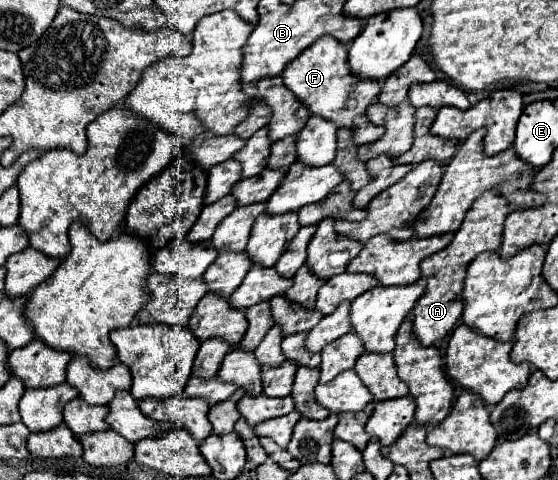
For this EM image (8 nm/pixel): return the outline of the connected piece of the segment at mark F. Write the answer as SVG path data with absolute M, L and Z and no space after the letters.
M322 37L316 43L312 43L306 51L302 51L282 73L284 85L298 97L302 105L312 115L318 115L322 119L332 121L338 127L348 127L354 129L354 141L358 145L362 143L372 143L376 141L384 129L374 127L366 119L366 107L374 103L374 99L380 93L378 83L358 83L358 79L350 79L346 75L346 47L338 43L334 37Z

